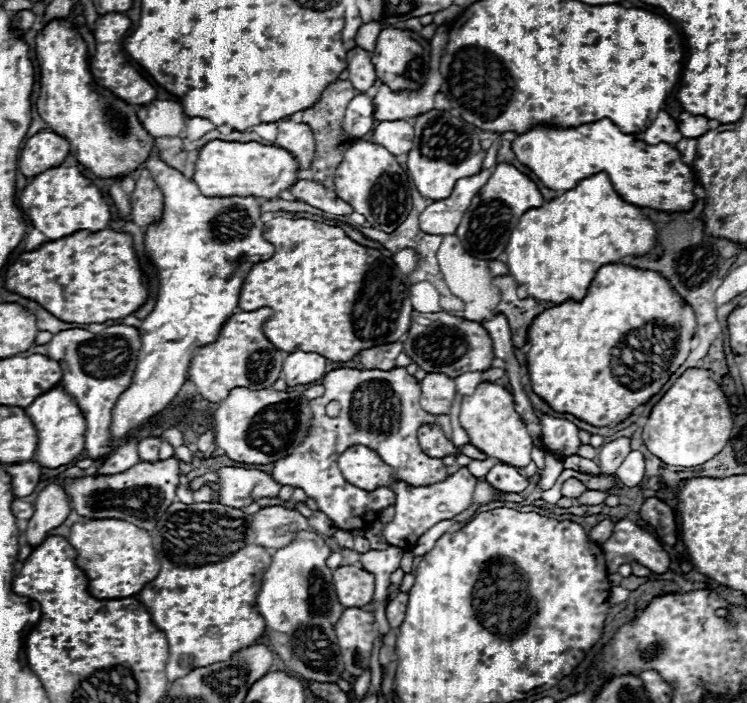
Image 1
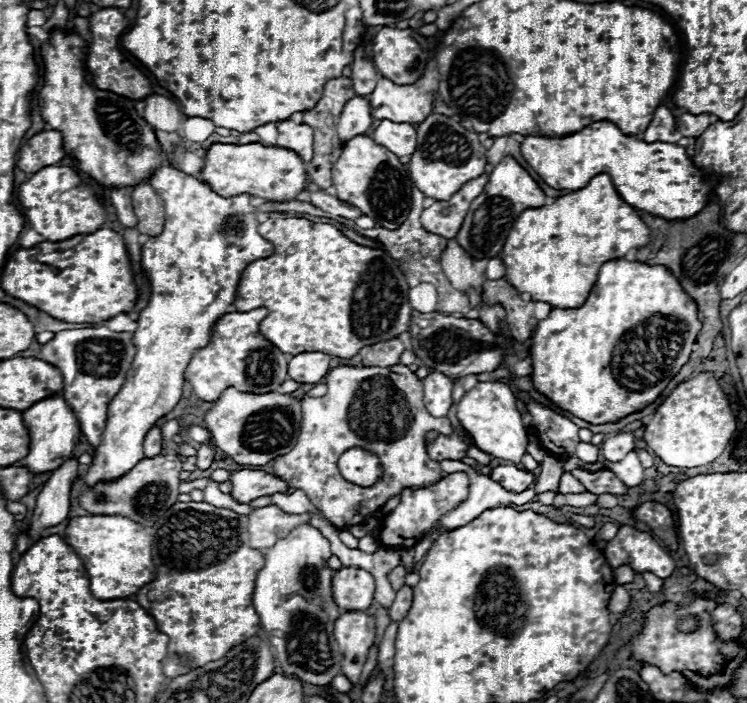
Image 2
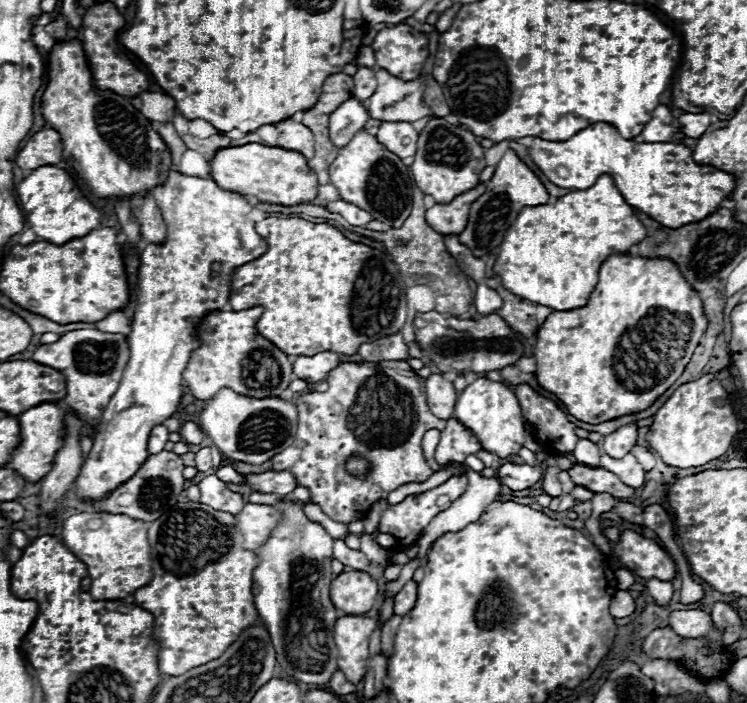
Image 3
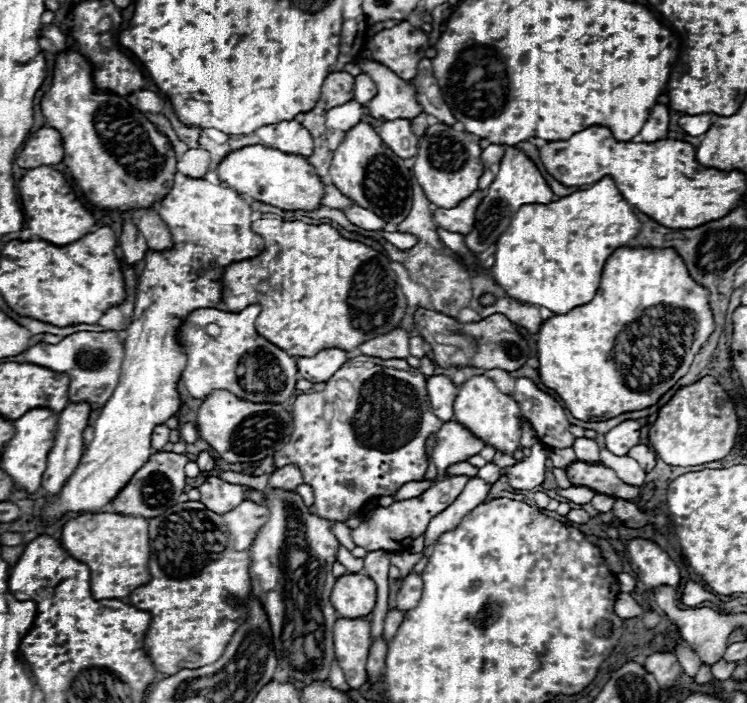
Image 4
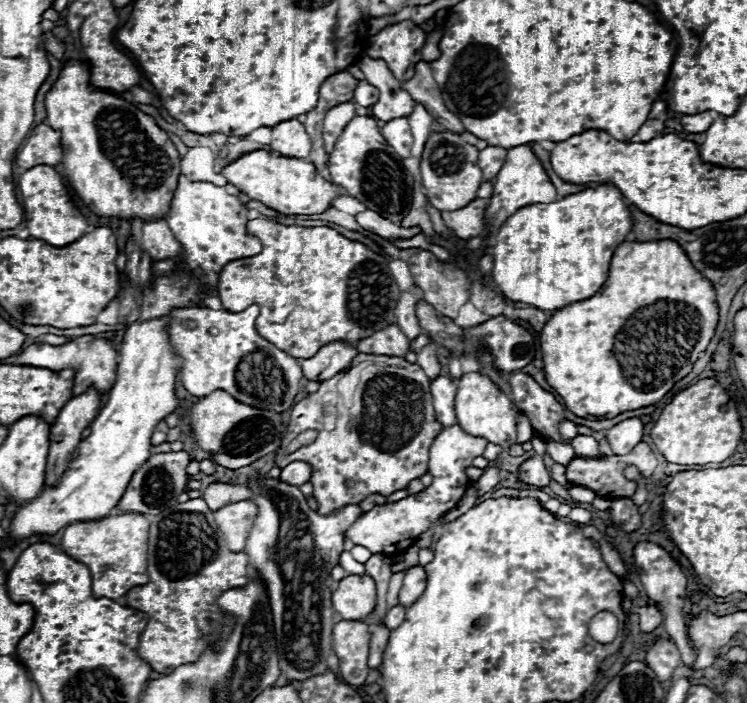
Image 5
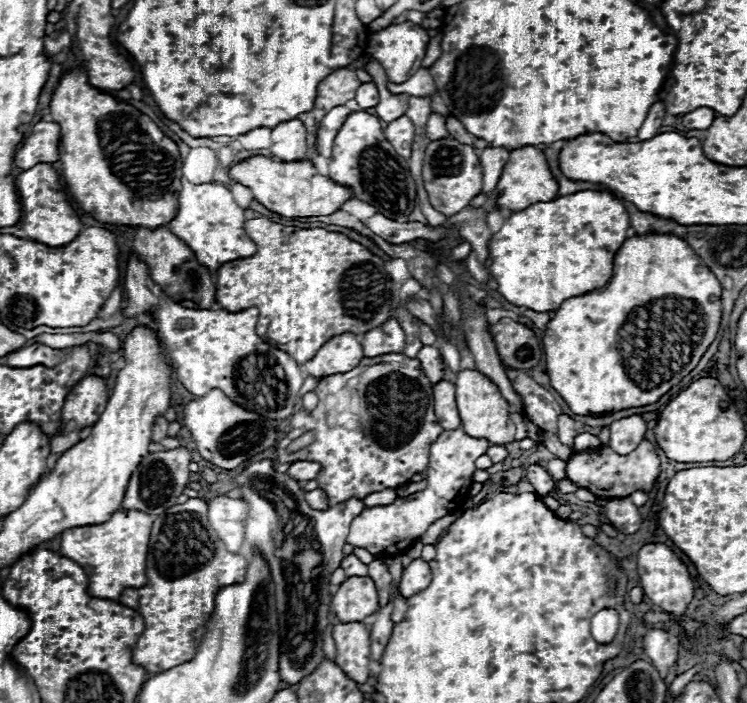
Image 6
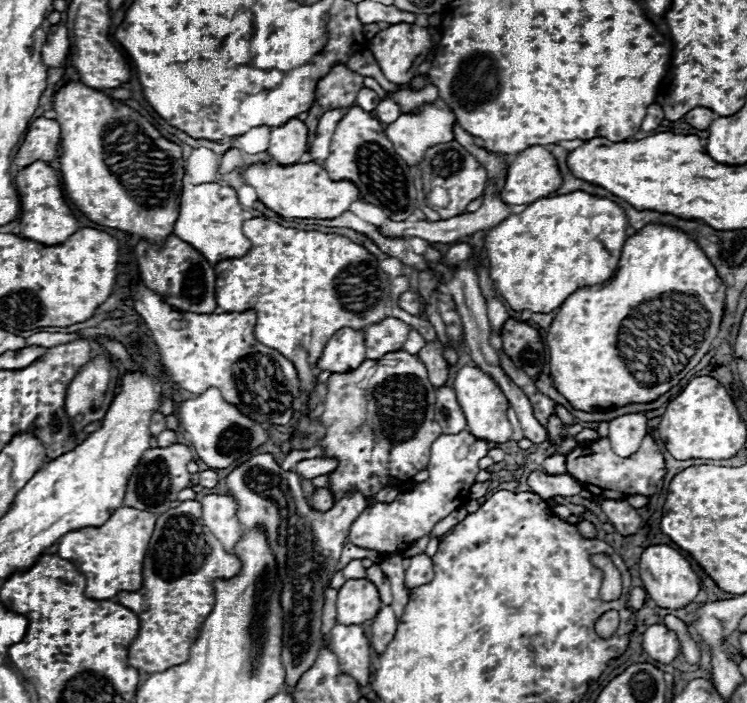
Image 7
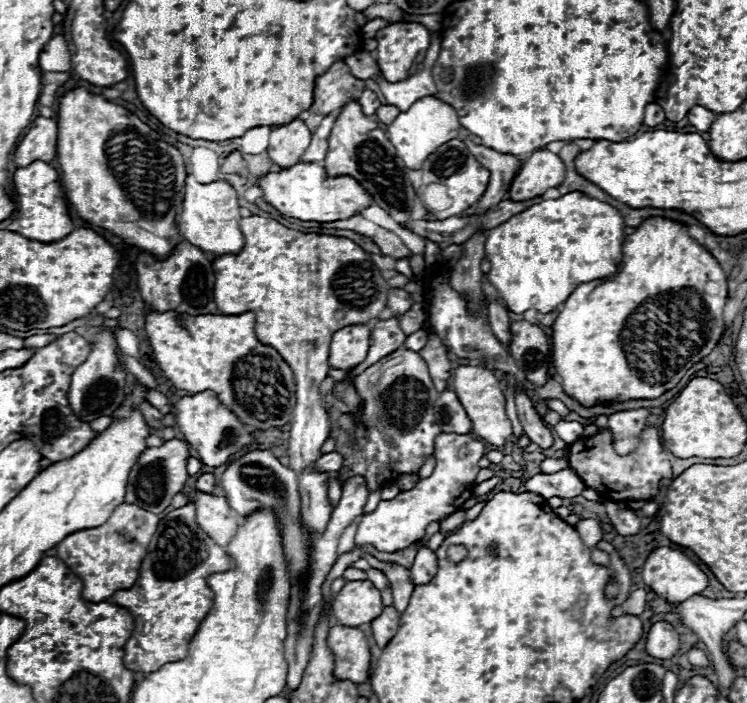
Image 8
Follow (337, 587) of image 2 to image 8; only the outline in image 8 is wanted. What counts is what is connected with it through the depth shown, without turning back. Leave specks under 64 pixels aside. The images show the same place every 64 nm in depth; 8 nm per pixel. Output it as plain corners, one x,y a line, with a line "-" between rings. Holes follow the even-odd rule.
368,580
346,582
346,586
336,594
332,602
334,622
350,628
372,622
374,618
378,618
378,614
382,614
382,610
384,606
380,592

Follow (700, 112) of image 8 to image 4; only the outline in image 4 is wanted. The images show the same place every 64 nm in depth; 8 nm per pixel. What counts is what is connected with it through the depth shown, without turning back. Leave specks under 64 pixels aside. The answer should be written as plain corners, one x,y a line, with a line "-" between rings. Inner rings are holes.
714,113
696,114
696,116
682,116
678,124
684,128
686,134
690,136
700,136
704,134
710,126
717,120
718,116

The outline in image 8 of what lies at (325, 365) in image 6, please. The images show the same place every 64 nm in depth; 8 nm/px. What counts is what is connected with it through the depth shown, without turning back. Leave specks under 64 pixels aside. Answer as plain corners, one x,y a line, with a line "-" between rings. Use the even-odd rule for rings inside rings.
356,324
338,330
330,342
330,366
350,370
366,360
370,348
370,326

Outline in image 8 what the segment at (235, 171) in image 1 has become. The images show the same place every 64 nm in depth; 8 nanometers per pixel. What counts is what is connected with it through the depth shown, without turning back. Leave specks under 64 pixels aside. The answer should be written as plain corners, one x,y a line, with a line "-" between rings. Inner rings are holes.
296,164
292,168
280,170
278,174
270,172
258,180
258,186
264,190
264,198
272,204
280,214
298,218
304,222
334,222
356,216
360,210
368,208
374,198
360,186
356,178
338,176
330,178
320,164

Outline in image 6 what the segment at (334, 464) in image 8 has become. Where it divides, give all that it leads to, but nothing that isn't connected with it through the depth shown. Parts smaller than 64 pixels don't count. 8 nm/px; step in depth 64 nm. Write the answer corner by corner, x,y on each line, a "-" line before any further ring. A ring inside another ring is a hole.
298,460
288,468
288,474
292,478
296,478
298,482
308,482
312,478
318,476
318,472
322,470
322,466
318,462
310,462
310,460

